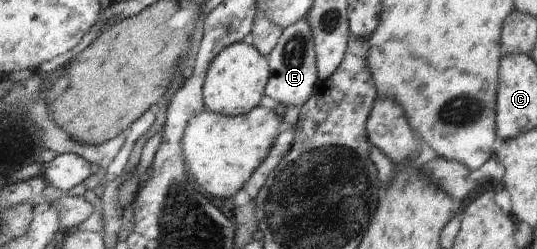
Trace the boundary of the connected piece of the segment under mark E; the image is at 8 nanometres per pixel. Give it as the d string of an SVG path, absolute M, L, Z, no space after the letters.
M307 19L284 29L278 45L269 55L270 73L266 86L266 95L284 106L303 106L316 90L319 81L317 68L317 51L313 29Z

